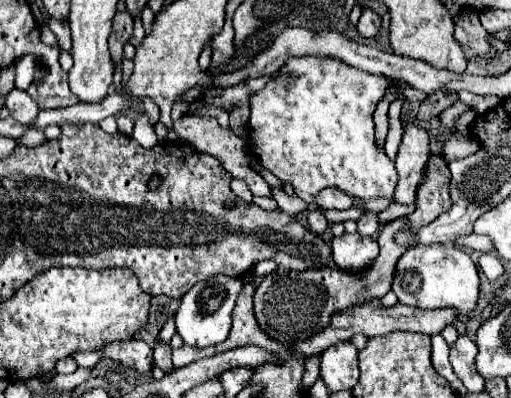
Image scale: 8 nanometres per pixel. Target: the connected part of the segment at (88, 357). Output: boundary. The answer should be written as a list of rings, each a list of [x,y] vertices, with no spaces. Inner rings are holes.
[[[94,350],[94,352],[76,352],[74,354],[74,360],[78,362],[78,366],[84,366],[84,368],[94,368],[98,362],[102,362],[102,352],[100,350]]]

